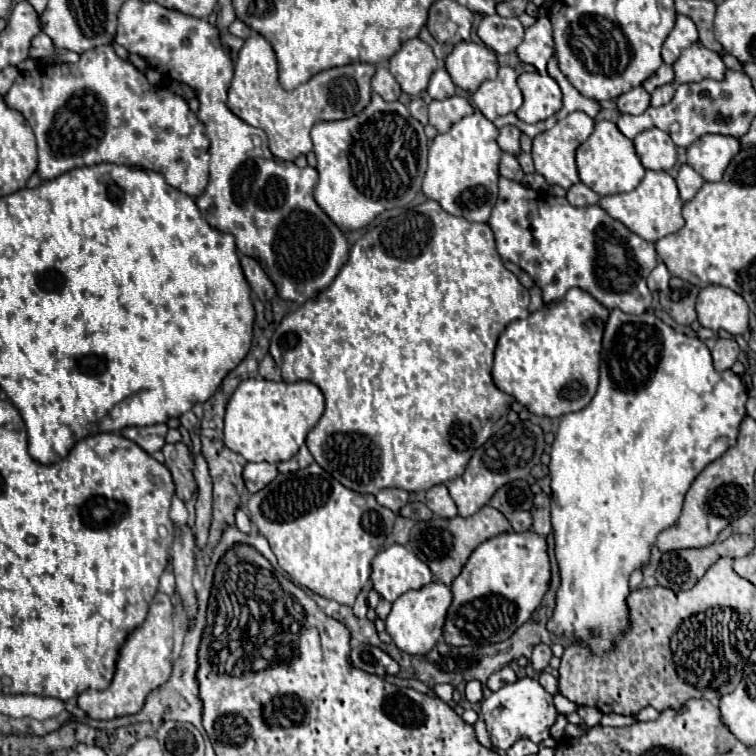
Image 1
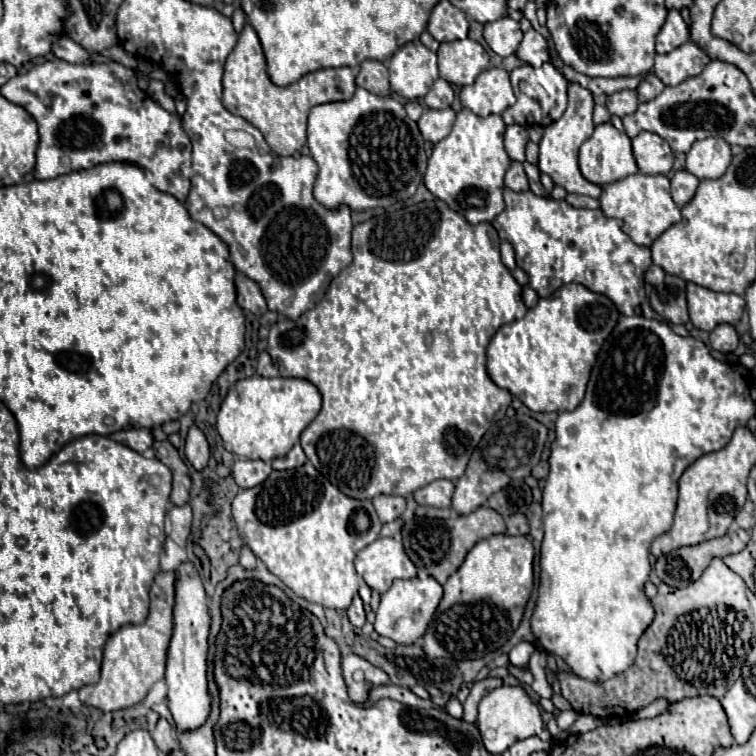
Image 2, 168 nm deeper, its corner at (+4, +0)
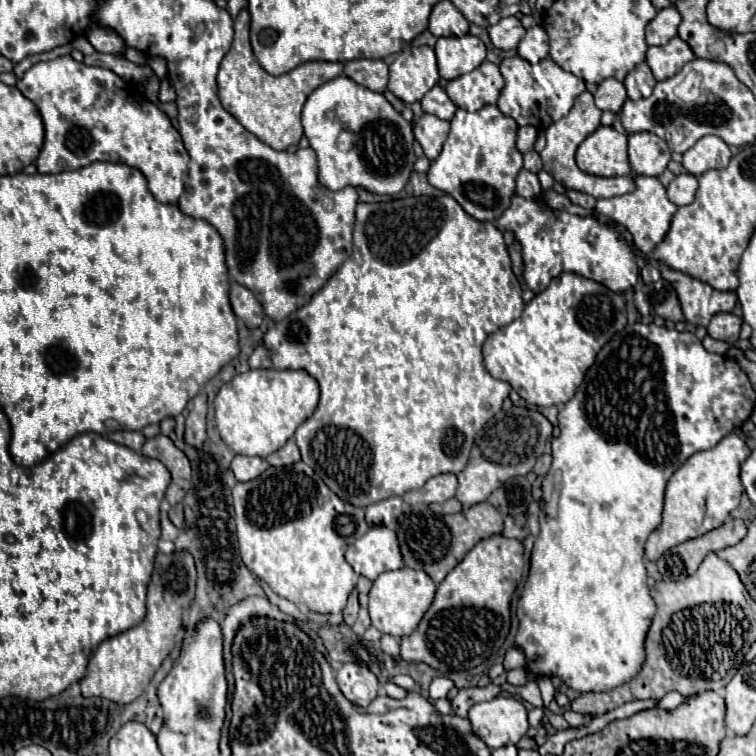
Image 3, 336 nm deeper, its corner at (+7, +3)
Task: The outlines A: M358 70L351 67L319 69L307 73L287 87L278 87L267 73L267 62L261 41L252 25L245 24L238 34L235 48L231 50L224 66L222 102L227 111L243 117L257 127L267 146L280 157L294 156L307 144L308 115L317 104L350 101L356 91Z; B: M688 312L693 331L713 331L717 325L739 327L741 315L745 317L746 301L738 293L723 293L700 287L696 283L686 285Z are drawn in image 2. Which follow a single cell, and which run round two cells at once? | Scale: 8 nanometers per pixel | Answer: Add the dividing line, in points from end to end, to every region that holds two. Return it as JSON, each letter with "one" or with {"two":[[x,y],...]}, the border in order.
{"A":"one","B":"one"}

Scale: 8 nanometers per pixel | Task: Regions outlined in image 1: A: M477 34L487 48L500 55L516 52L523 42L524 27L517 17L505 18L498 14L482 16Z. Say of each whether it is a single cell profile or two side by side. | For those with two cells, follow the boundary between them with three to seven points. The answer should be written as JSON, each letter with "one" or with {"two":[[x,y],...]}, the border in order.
{"A":"one"}

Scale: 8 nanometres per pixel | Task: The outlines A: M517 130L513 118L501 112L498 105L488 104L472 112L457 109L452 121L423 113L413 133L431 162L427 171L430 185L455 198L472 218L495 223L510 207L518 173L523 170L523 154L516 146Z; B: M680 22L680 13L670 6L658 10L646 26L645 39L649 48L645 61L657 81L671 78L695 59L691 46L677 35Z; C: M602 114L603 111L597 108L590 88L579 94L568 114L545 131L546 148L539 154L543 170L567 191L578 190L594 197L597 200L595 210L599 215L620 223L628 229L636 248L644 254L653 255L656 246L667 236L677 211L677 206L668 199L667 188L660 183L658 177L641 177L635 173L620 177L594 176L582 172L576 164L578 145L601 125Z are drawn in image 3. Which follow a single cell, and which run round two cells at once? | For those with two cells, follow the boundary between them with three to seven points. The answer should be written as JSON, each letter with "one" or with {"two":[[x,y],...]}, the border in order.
{"A":{"two":[[450,121],[448,135],[443,141],[441,151],[431,163]]},"B":{"two":[[677,35],[674,35],[663,45],[651,45],[649,47]]},"C":{"two":[[635,175],[635,187],[633,190],[621,195],[600,198],[597,201]]}}

